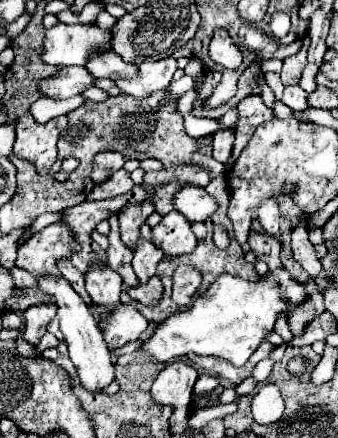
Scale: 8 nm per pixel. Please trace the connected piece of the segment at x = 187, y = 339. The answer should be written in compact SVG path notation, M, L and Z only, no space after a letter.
M276 269L256 283L234 275L220 275L204 293L194 297L192 307L178 309L158 323L152 337L146 339L140 349L164 365L188 353L196 353L216 355L228 359L236 367L242 367L266 333L274 329L276 317L280 313L288 313L286 303L302 303L304 299L304 287L296 283L286 269Z

